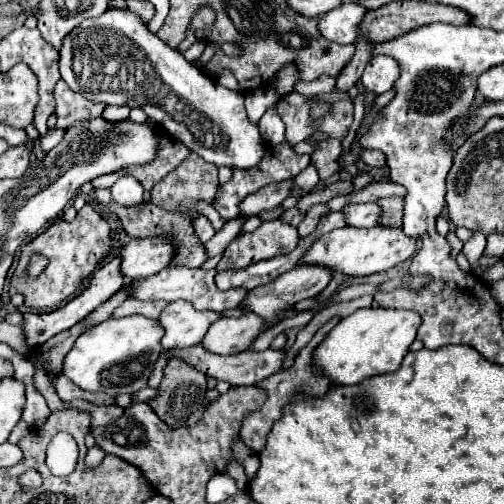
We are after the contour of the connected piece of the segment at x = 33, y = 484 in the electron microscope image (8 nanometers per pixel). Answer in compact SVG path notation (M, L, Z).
M29 470L29 472L25 472L21 478L19 478L19 482L21 482L21 486L23 488L37 488L37 486L41 486L41 476L35 472L35 470Z

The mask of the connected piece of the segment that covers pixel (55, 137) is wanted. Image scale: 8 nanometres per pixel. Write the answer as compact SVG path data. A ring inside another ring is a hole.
M51 128L43 138L37 138L35 142L39 142L39 146L41 146L41 150L43 152L49 152L51 148L55 148L59 142L61 142L61 138L63 138L63 132L65 130L59 130L59 128Z

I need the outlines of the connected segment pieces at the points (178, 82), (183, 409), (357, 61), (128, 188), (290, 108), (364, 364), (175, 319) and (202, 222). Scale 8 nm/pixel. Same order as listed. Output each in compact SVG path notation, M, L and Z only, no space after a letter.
M111 8L97 18L83 20L69 36L63 38L61 46L61 78L73 92L85 94L93 102L117 104L137 108L141 106L149 120L165 128L175 140L181 140L191 152L197 152L203 160L215 166L227 166L235 170L249 170L259 166L265 146L257 124L251 124L243 106L243 94L223 88L221 84L209 80L201 70L187 62L177 50L169 48L161 38L157 38L147 24L133 14L129 8Z
M172 358L164 369L157 396L149 400L149 406L165 424L179 428L195 410L203 408L205 394L207 378L183 360Z
M359 38L359 42L355 44L357 50L355 50L355 56L351 58L349 66L345 66L345 70L337 76L337 82L335 82L335 88L337 92L347 92L351 86L355 86L355 82L361 78L371 54L369 54L369 40L367 38Z
M133 176L119 178L111 188L113 200L121 206L139 206L143 202L143 188Z
M291 92L275 104L277 114L281 116L281 120L287 126L287 142L289 144L296 144L300 140L316 142L312 134L317 132L317 128L313 126L315 120L309 118L307 100L309 98L301 96L297 92Z
M363 308L345 316L315 348L313 366L329 378L331 386L351 386L369 376L395 372L417 336L421 320L411 310Z
M171 302L157 318L165 330L161 346L169 350L199 344L201 338L205 336L205 330L209 328L209 322L213 322L215 318L219 318L219 314L213 310L199 312L193 310L189 302Z
M199 216L199 218L193 222L193 228L195 228L195 234L199 236L199 240L201 240L203 244L205 244L213 234L215 234L211 222L209 222L205 216Z

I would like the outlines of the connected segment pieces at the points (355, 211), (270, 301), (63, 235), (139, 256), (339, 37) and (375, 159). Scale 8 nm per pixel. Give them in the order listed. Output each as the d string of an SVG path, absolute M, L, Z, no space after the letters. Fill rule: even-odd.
M347 204L343 214L347 226L373 228L377 226L377 214L381 214L381 208L377 204Z
M297 266L297 268L281 274L277 280L273 280L273 282L269 282L265 286L257 286L257 288L249 290L245 300L237 308L261 316L267 326L275 326L275 324L279 324L283 320L283 316L287 312L291 312L295 308L297 302L301 302L305 298L313 298L319 292L323 292L325 286L329 284L329 280L331 280L329 270L325 270L321 266Z
M85 204L77 212L77 218L73 222L57 220L21 248L19 264L13 272L9 292L23 294L25 306L31 310L45 310L45 312L55 310L55 308L63 306L75 294L75 290L81 286L81 282L103 262L105 254L109 252L109 246L111 246L109 224L89 204ZM33 252L41 252L49 258L49 266L45 268L45 272L39 278L25 276L25 268L27 268L29 256Z
M165 238L131 240L121 248L121 272L129 280L141 280L157 274L173 258L173 246Z
M341 4L331 12L317 16L319 34L337 44L355 44L357 42L357 22L365 16L363 6Z
M361 150L361 160L369 166L385 166L385 156L379 150Z

